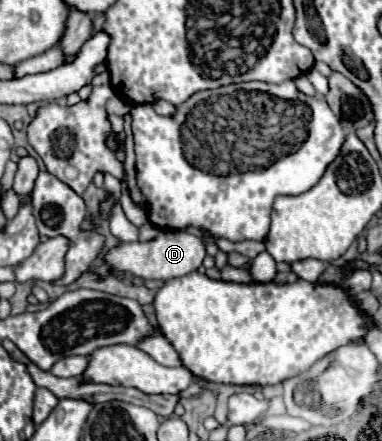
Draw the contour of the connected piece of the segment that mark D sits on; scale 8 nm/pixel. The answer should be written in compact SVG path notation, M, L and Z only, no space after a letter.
M161 230L159 236L151 242L121 242L105 254L103 262L111 268L113 274L129 272L131 276L141 276L145 280L171 280L195 272L204 258L205 244L197 236L179 230Z

